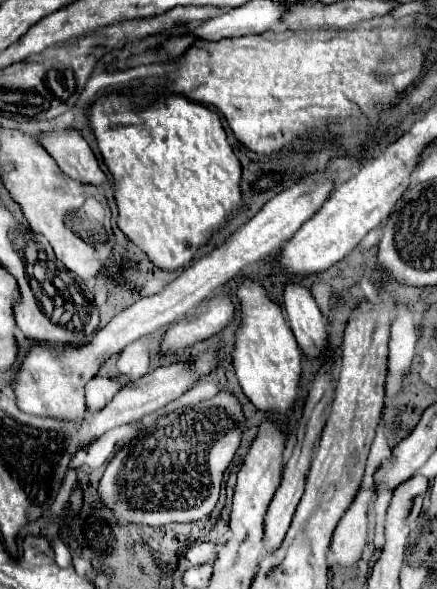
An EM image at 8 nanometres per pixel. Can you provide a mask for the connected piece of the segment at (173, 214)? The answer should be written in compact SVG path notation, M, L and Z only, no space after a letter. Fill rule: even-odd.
M111 93L93 101L87 109L89 127L113 177L117 201L117 227L161 269L181 269L207 243L211 233L225 225L241 203L241 163L227 143L227 133L215 111L177 93L159 95L149 107L135 107L123 93Z

